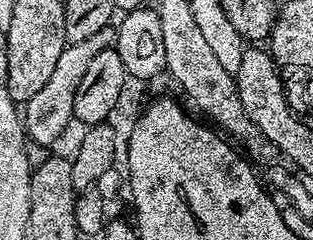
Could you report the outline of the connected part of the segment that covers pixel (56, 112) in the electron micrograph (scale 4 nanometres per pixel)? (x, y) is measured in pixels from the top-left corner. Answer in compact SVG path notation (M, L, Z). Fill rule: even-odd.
M113 25L106 26L100 32L88 36L88 40L67 44L64 52L60 52L60 60L56 60L56 68L53 70L51 78L48 79L48 84L44 84L44 88L40 88L40 92L36 92L36 96L32 96L32 100L24 103L24 113L21 115L22 125L26 131L27 139L33 145L45 148L52 147L53 142L69 128L70 122L75 121L76 88L80 88L80 80L84 80L84 72L90 61L100 52L113 47L115 33Z

